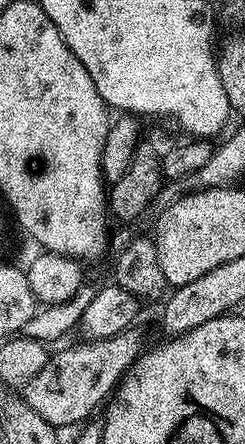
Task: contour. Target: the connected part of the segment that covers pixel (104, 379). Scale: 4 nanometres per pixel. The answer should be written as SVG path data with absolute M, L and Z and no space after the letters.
M133 326L122 330L122 334L114 334L114 338L85 339L80 342L84 344L64 348L61 352L53 351L46 366L42 366L38 374L34 374L29 384L23 385L24 401L34 406L34 410L38 410L38 414L42 414L46 422L57 426L83 425L91 417L88 415L96 407L99 409L115 393L124 373L135 364L137 357L145 349L144 336L138 329L139 327Z

